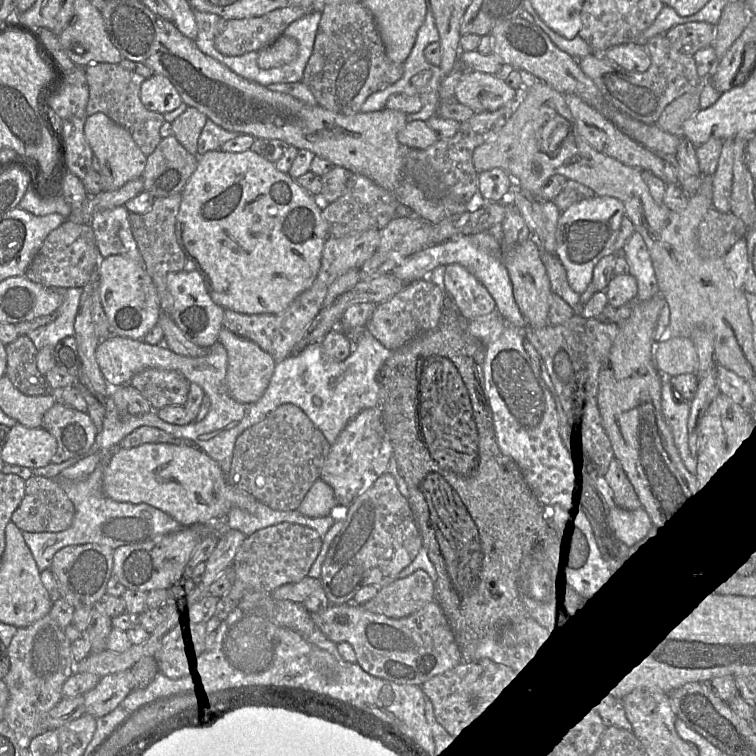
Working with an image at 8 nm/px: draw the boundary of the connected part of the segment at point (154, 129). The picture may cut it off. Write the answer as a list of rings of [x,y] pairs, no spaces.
[[[119,63],[90,64],[85,67],[85,74],[89,86],[87,116],[95,113],[105,114],[129,131],[144,155],[150,156],[162,140],[160,128],[166,120],[163,114],[150,111],[142,104],[140,88],[145,79],[139,74],[124,69]]]

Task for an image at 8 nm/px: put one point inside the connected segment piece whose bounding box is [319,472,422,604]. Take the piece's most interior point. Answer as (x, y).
(379, 537)

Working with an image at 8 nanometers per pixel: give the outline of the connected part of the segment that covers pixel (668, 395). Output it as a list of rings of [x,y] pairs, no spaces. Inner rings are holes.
[[[660,370],[662,379],[662,409],[667,422],[672,430],[675,444],[685,462],[687,468],[692,473],[697,473],[696,451],[691,451],[688,443],[688,417],[690,412],[690,402],[685,401],[682,395],[670,382],[672,376]]]

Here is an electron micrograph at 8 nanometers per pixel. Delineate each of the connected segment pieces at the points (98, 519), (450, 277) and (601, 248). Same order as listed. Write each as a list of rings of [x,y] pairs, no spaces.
[[[102,451],[102,462],[85,479],[60,481],[62,489],[74,505],[75,516],[71,526],[60,532],[26,532],[23,538],[28,545],[40,571],[50,569],[53,556],[63,547],[94,543],[113,550],[117,547],[143,543],[185,528],[167,513],[145,503],[117,502],[103,493],[103,472],[107,461],[113,455]]]
[[[450,264],[445,266],[444,294],[454,301],[460,313],[468,321],[496,311],[495,301],[485,286],[465,267],[459,264]]]
[[[596,195],[591,199],[581,200],[560,213],[557,221],[555,256],[565,268],[567,281],[574,292],[578,294],[583,293],[592,282],[595,265],[603,257],[615,253],[615,241],[624,216],[625,208],[621,201],[611,197],[599,197]]]

